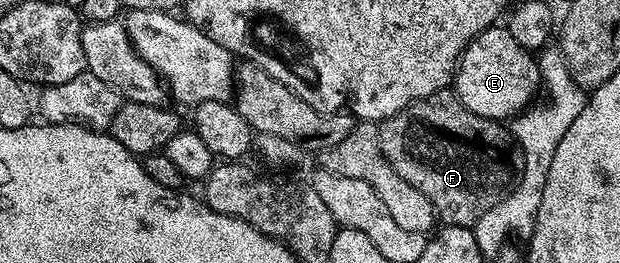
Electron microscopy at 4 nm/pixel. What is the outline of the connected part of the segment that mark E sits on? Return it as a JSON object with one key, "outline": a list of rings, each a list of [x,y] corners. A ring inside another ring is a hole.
{"outline":[[[494,26],[479,33],[461,53],[452,87],[471,114],[505,122],[534,103],[533,95],[536,92],[538,95],[542,87],[541,71],[537,69],[534,53],[519,46],[508,27]]]}

